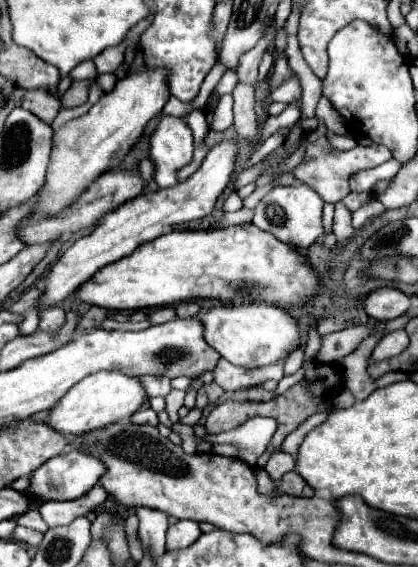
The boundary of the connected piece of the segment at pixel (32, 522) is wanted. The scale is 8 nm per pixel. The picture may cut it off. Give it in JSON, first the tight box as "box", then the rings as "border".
{"box":[17,508,47,532],"border":[[[35,508],[27,510],[25,514],[21,514],[21,516],[17,518],[17,524],[27,526],[27,528],[33,528],[33,530],[39,530],[39,532],[47,532],[47,524],[43,522],[41,514],[39,514]]]}

